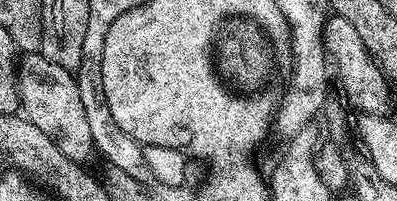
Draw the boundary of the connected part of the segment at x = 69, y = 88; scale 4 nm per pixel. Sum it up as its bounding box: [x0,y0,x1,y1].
[16,52,94,162]

